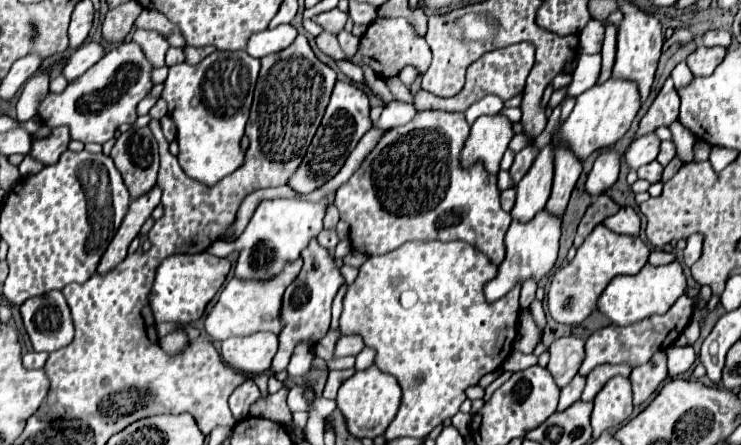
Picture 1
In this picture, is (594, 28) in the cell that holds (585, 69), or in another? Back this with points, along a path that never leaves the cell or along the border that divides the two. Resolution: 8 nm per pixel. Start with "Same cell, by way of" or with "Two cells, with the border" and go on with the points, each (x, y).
Two cells, with the border (580, 51), (587, 54), (601, 52)

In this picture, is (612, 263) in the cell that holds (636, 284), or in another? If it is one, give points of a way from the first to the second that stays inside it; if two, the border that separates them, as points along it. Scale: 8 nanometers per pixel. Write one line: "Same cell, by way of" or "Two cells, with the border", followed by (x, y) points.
Two cells, with the border (597, 310), (597, 300), (600, 298), (602, 291), (608, 286), (608, 283), (616, 275), (636, 275), (648, 262)

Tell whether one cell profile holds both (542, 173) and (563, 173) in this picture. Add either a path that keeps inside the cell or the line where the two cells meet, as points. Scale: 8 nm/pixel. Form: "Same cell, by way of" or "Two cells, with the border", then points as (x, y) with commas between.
Two cells, with the border (545, 210), (545, 206), (548, 202), (548, 199), (550, 198), (551, 188), (553, 185), (555, 161), (554, 153)

